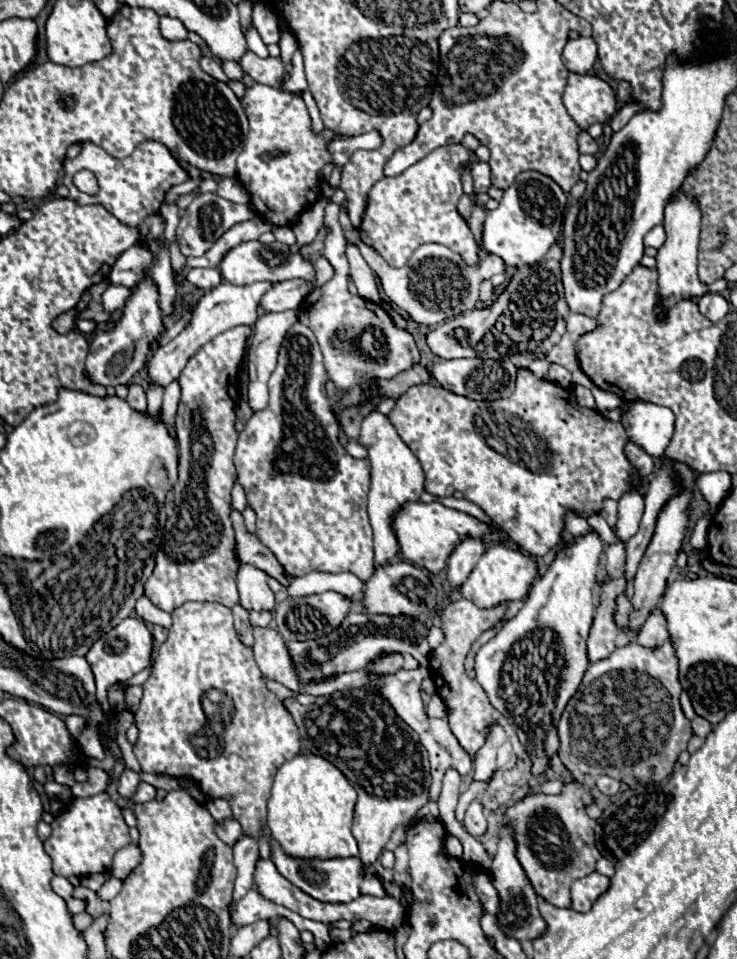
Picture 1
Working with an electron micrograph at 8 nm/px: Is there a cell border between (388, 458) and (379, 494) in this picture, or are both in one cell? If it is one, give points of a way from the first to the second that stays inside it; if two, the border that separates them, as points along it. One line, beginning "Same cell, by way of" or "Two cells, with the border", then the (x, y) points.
Same cell, by way of (378, 461)

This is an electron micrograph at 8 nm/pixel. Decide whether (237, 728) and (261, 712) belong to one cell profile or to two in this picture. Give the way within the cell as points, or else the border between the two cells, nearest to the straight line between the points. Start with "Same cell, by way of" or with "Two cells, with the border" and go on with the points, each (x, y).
Same cell, by way of (240, 714)

